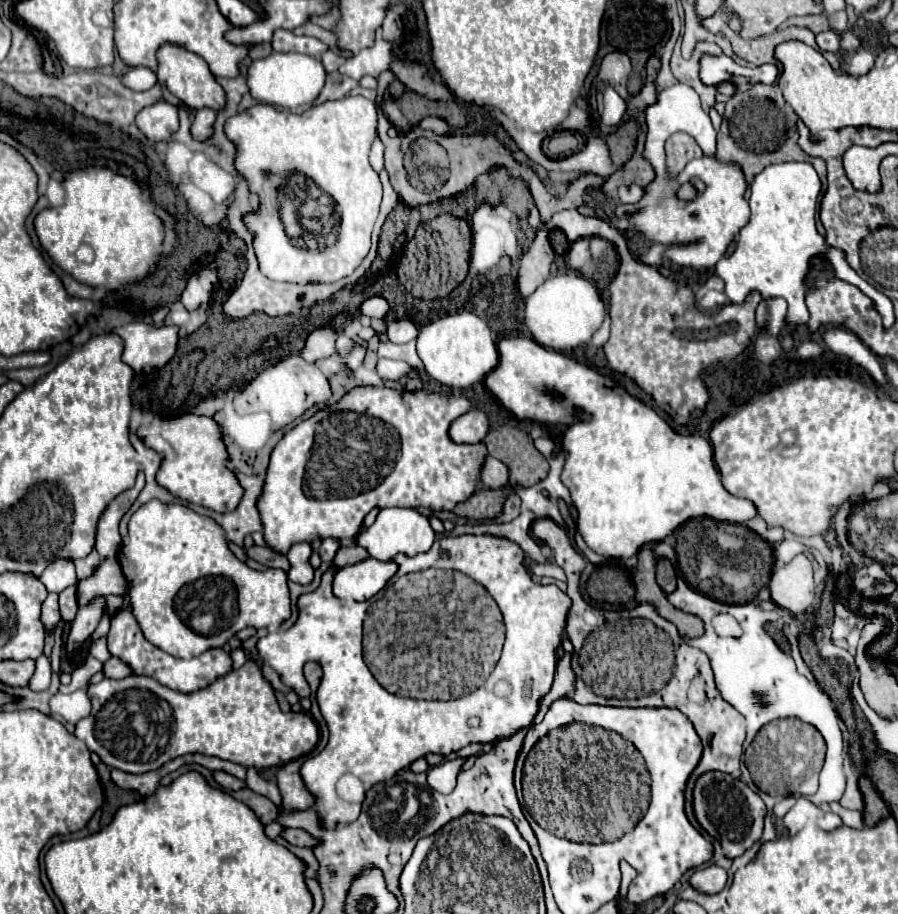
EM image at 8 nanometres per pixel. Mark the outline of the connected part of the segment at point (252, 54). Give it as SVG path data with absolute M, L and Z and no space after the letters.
M260 43L260 45L254 45L248 49L248 57L250 59L262 59L262 57L268 57L272 53L272 45L270 43Z

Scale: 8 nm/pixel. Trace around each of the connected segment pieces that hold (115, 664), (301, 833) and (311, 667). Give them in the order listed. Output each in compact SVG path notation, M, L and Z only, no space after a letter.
M112 657L110 661L104 663L104 673L110 679L124 679L132 675L132 669L128 669L128 665L124 665L124 661L120 661L118 657Z
M284 829L284 833L282 833L282 837L288 841L288 843L292 843L292 845L298 845L298 847L308 847L308 849L312 849L312 847L316 847L320 841L316 839L316 837L312 837L310 833L306 833L304 829Z
M308 663L304 667L304 675L306 675L306 681L310 683L310 689L312 689L312 695L314 695L318 685L320 685L320 679L322 679L322 667L318 663Z

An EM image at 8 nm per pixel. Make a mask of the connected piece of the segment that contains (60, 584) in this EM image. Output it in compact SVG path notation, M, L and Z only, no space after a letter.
M60 559L60 561L54 561L40 577L40 581L46 585L48 591L54 591L54 593L60 593L64 591L66 587L74 585L78 579L76 579L76 571L74 571L74 563L68 561L68 559Z

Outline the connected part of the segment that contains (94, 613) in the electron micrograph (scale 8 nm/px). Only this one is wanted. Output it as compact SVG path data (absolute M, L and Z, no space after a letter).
M96 597L78 609L78 615L76 615L74 623L70 625L70 635L68 635L68 643L66 643L68 657L76 649L76 645L82 645L86 639L90 639L90 635L94 633L94 629L98 627L98 623L104 615L104 609L106 609L106 597Z

